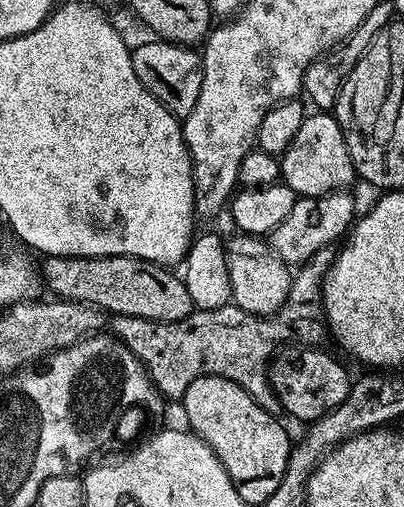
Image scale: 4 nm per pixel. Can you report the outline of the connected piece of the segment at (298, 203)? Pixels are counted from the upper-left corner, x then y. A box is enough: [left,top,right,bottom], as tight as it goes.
[272,189,356,265]

